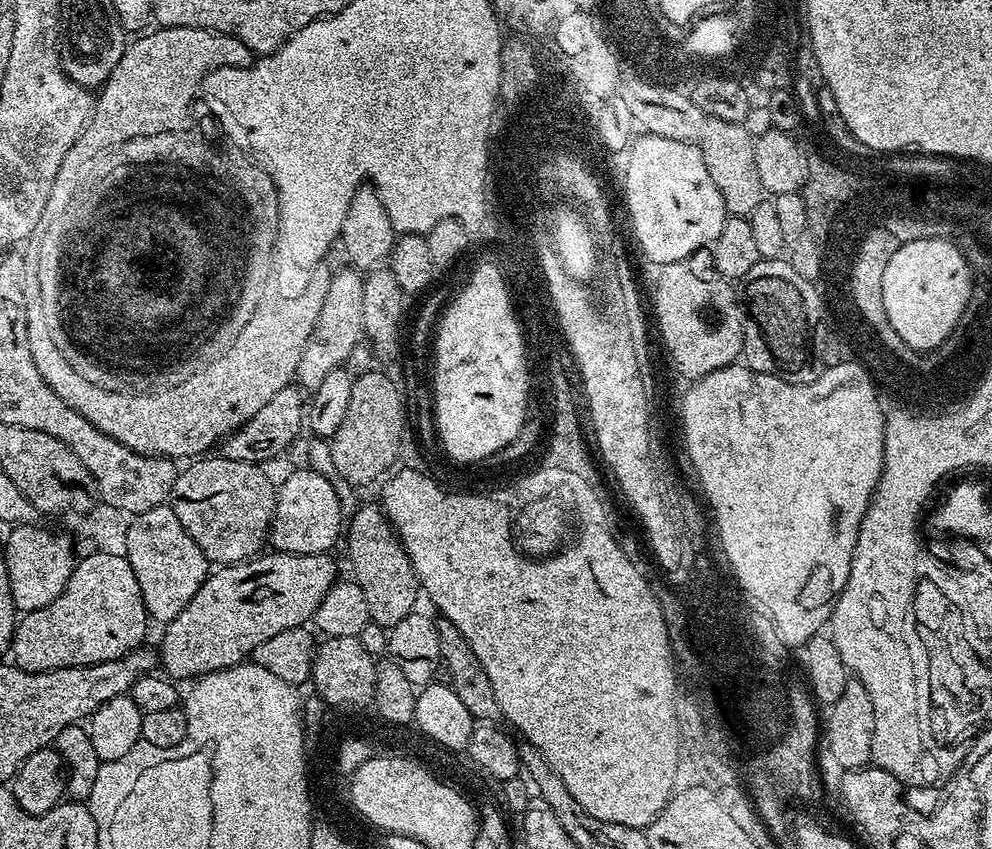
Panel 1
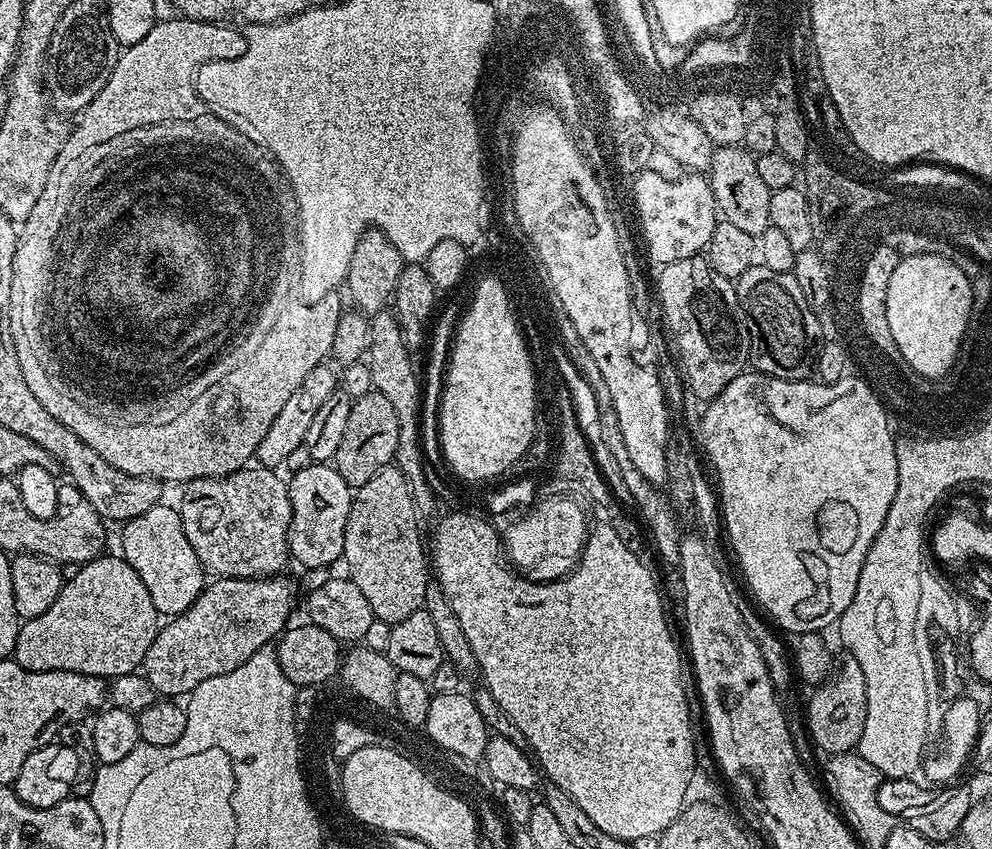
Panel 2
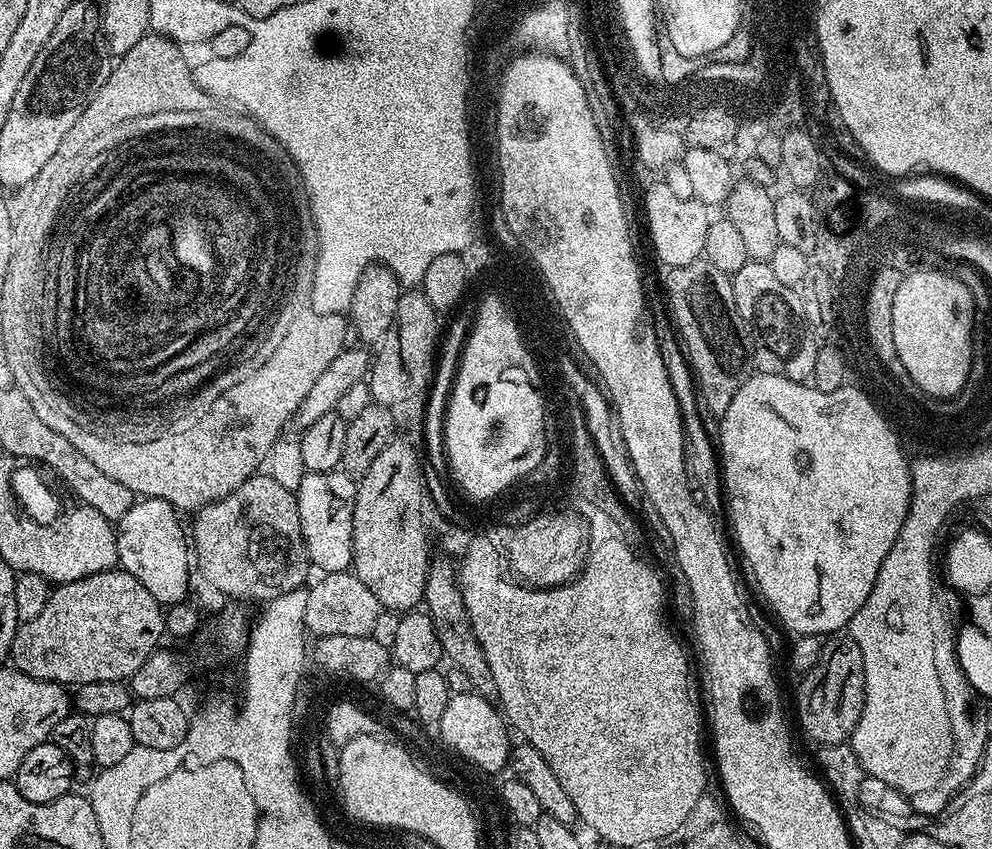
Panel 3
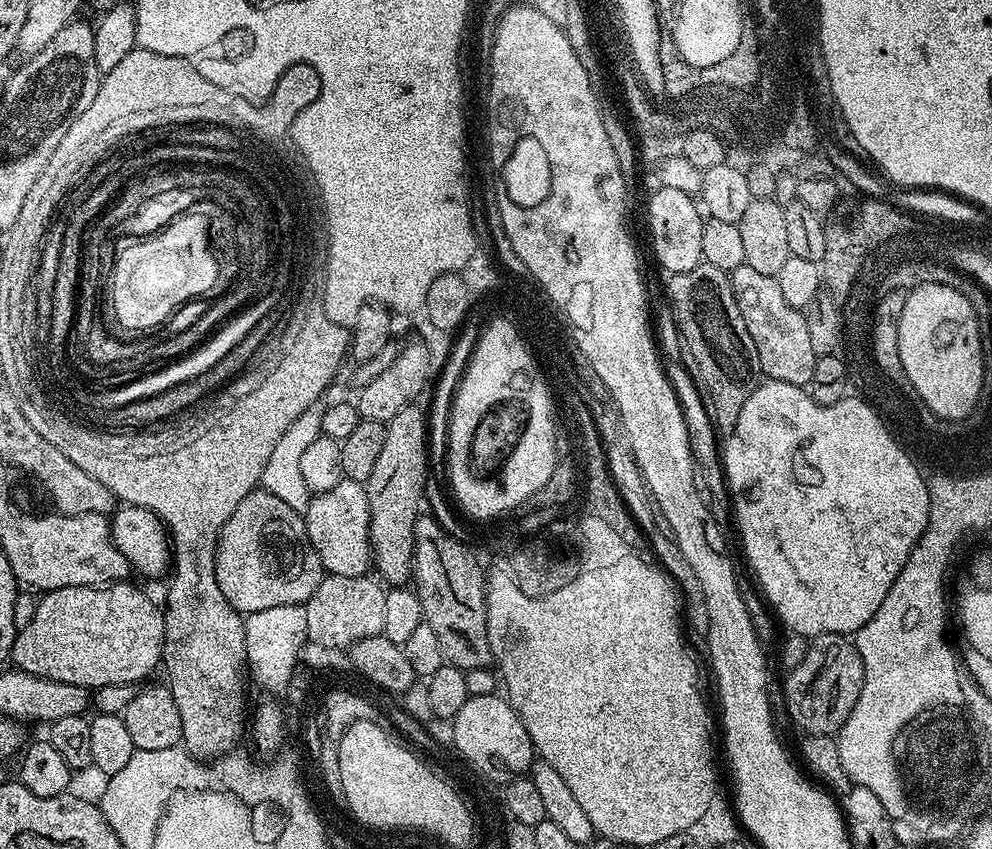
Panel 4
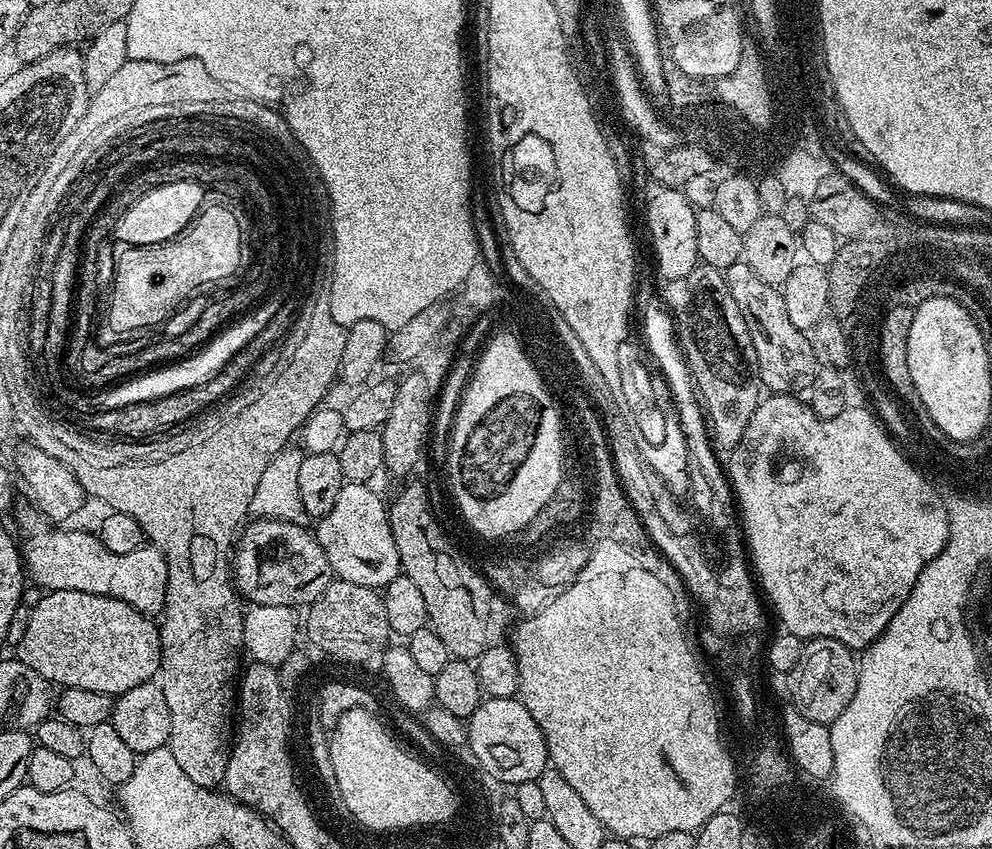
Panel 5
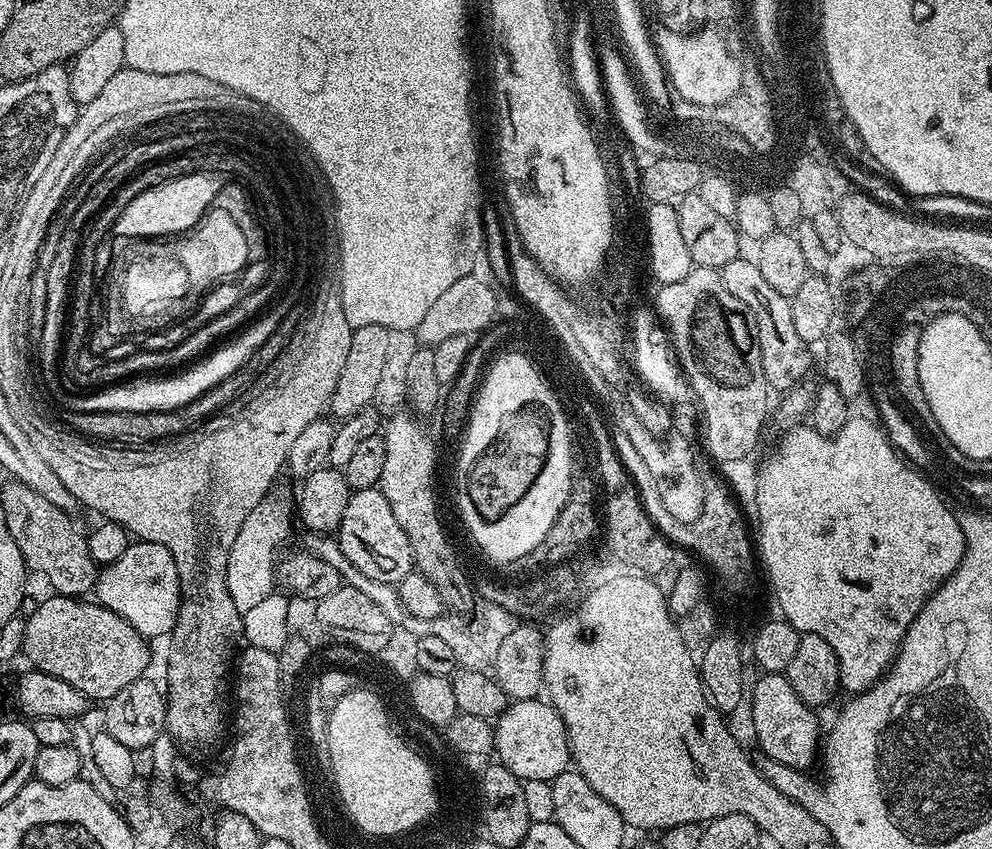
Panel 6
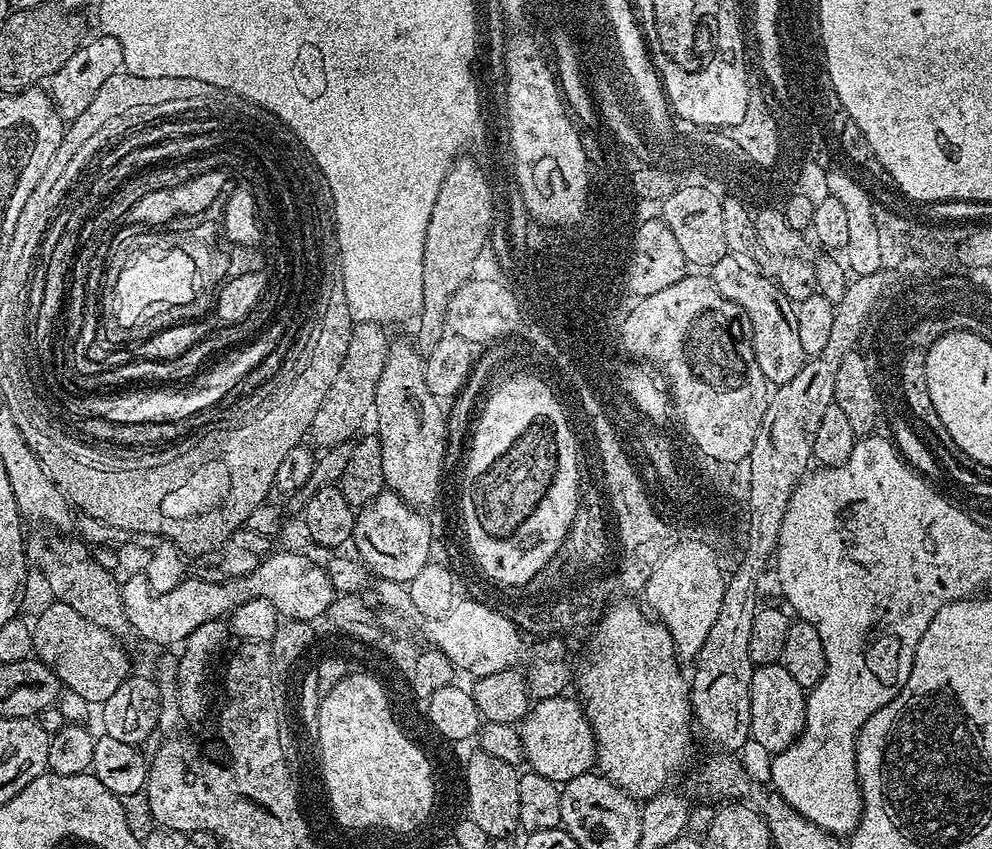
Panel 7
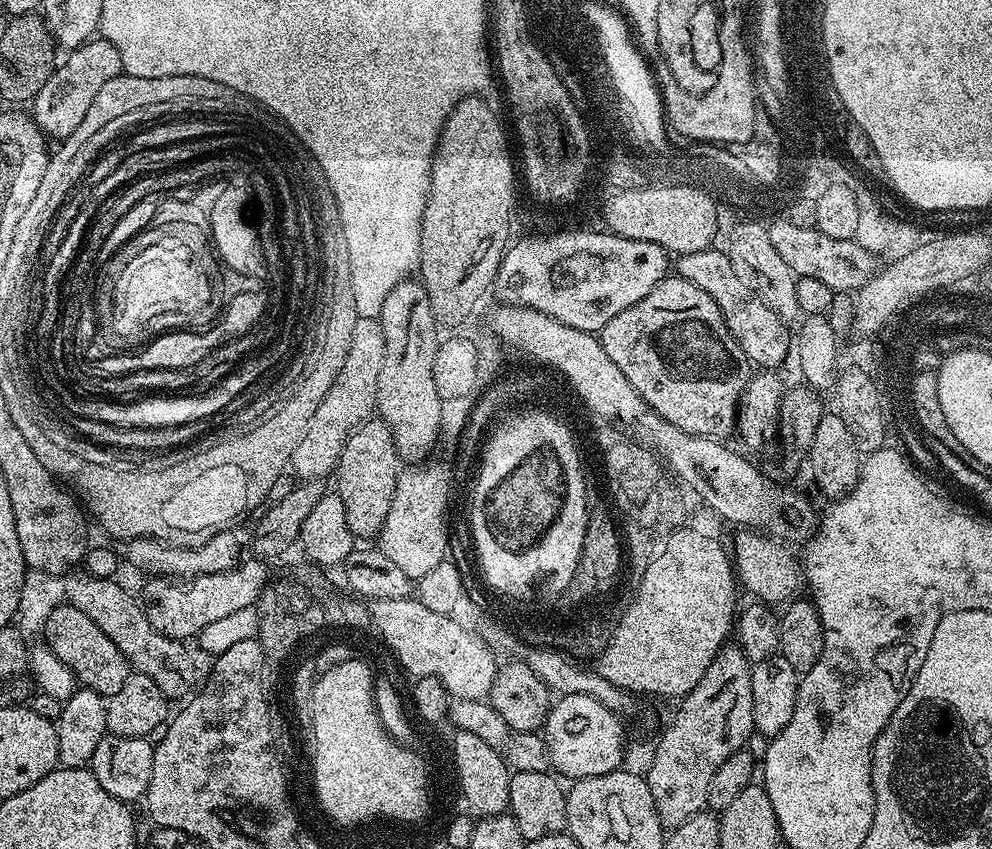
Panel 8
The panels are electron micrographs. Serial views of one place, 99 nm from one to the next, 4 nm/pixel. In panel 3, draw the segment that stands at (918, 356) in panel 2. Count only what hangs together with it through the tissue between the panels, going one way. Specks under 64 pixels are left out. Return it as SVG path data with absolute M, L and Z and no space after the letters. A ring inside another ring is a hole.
M924 267L909 271L894 294L893 318L896 320L894 346L898 350L898 358L902 358L902 366L906 366L906 373L910 374L917 387L924 395L938 400L949 400L959 395L971 374L974 349L975 306L970 289L956 284L956 280L948 280L948 276L940 276L934 270Z

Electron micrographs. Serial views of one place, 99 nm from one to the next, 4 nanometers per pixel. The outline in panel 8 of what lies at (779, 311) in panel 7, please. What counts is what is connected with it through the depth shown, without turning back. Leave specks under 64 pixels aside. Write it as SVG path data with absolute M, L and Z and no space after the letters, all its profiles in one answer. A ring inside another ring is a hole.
M714 247L686 254L675 261L674 272L686 282L694 282L698 290L706 290L706 294L718 302L718 310L722 310L726 326L730 334L734 334L734 342L742 346L742 354L746 354L749 365L756 367L757 364L760 370L776 370L787 356L789 359L794 348L789 325L738 278L726 254Z

